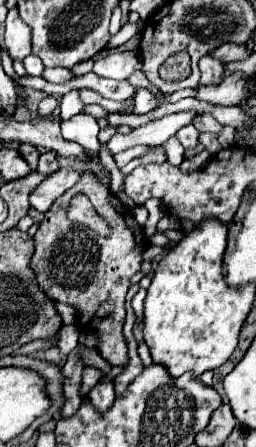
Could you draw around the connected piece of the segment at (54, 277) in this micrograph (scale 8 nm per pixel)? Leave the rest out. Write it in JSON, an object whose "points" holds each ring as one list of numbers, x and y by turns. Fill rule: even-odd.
{"points":[[84,172,80,182,64,192,52,206,52,210,44,216,38,232,34,234,34,254,30,268,36,274,40,290,56,302,64,302,76,310,78,326,86,332,92,332,98,338,98,354,112,366,122,365,123,369,129,361,128,348,122,336,124,324,124,298,130,288,130,278,140,270,142,252,146,250,144,228,134,220,132,212,118,200,112,198,106,186,100,186,92,172],[76,194,84,194,90,198,94,210,108,222,112,228,110,236,92,234,90,230,76,228,66,212,70,206,70,198]]}

